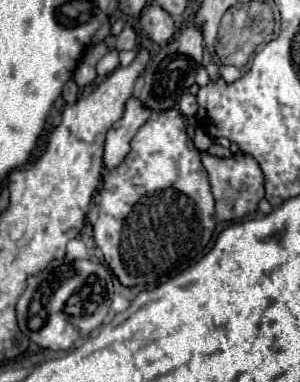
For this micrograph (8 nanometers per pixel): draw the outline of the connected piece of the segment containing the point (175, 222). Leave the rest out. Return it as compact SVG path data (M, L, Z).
M166 109L166 113L152 115L134 135L126 159L118 167L108 169L104 175L98 221L94 225L96 247L102 251L106 265L124 287L156 285L158 281L168 281L202 259L214 227L214 197L210 193L208 175L200 163L200 151L196 151L192 139L186 135L182 113L178 109Z

